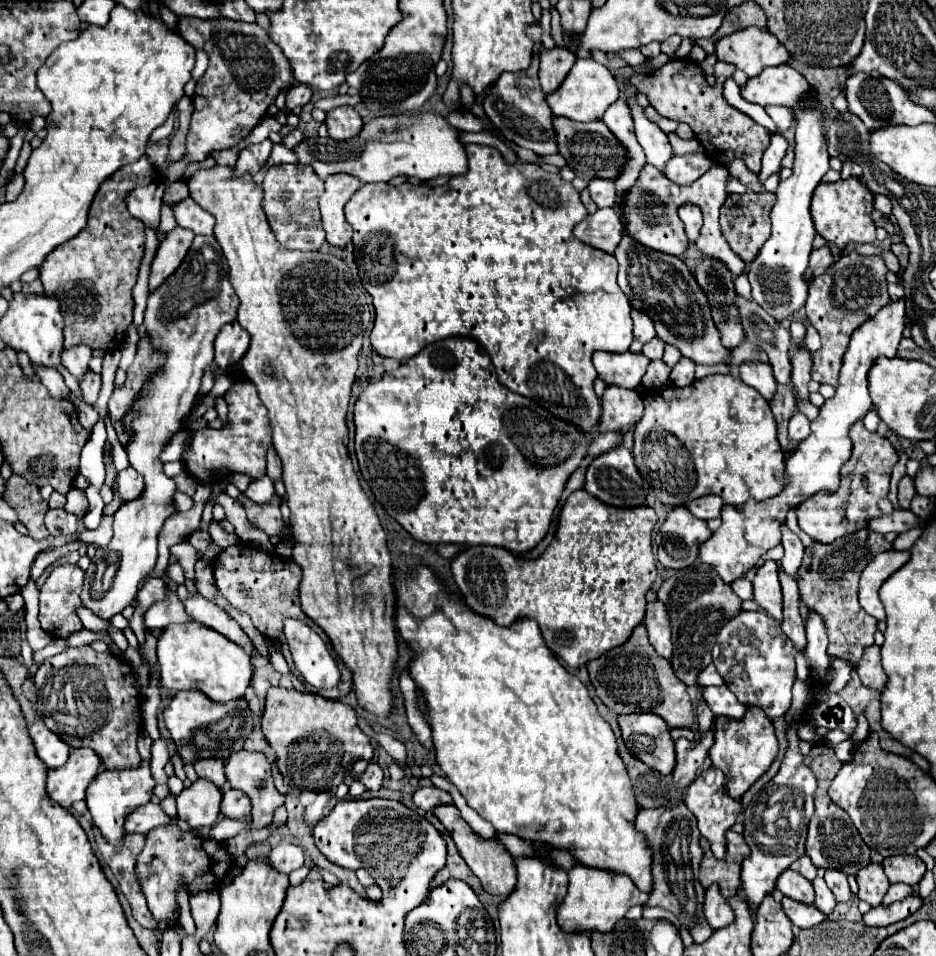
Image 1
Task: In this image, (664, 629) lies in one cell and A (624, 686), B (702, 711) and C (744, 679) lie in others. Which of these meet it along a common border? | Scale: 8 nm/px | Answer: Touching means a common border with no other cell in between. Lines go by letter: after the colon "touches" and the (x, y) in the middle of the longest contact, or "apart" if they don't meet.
A: touches (652, 644)
B: apart
C: apart

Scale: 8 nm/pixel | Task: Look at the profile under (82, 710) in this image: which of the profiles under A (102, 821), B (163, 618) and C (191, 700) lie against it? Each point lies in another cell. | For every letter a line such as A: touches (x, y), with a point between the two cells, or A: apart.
A: touches (122, 769)
B: apart
C: apart

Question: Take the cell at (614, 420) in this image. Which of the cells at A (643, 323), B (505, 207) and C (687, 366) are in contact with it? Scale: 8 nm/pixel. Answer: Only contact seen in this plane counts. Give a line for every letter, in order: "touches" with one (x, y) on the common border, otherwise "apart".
A: apart
B: touches (600, 411)
C: apart

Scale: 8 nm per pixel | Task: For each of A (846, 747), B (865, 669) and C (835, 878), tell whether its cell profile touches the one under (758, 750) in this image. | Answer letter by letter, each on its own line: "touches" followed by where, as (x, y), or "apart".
A: apart
B: apart
C: apart

